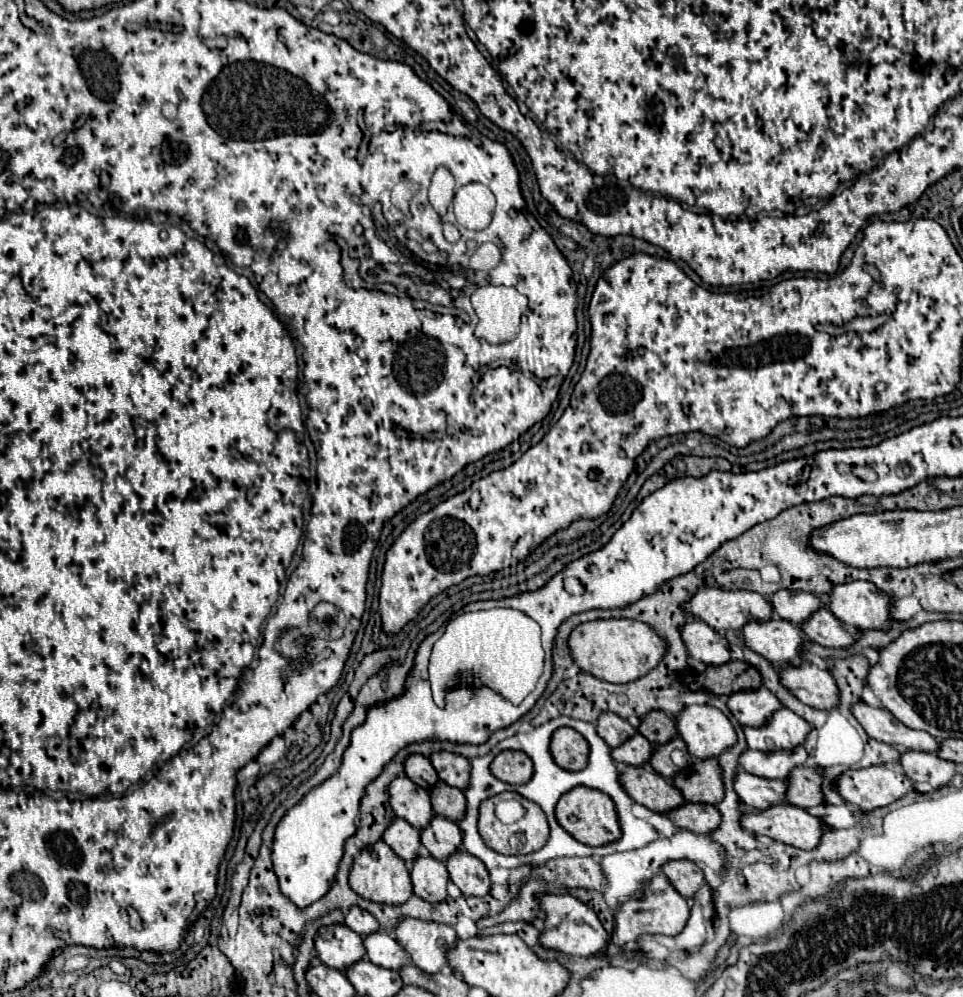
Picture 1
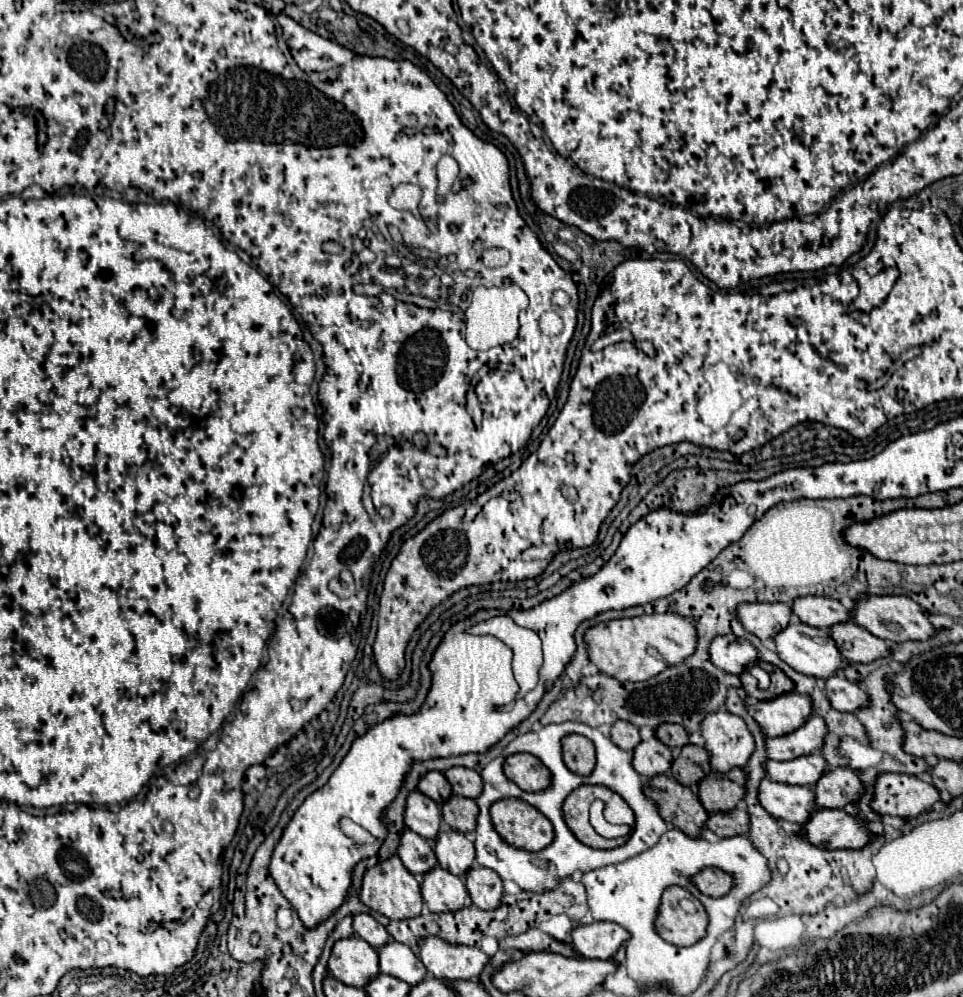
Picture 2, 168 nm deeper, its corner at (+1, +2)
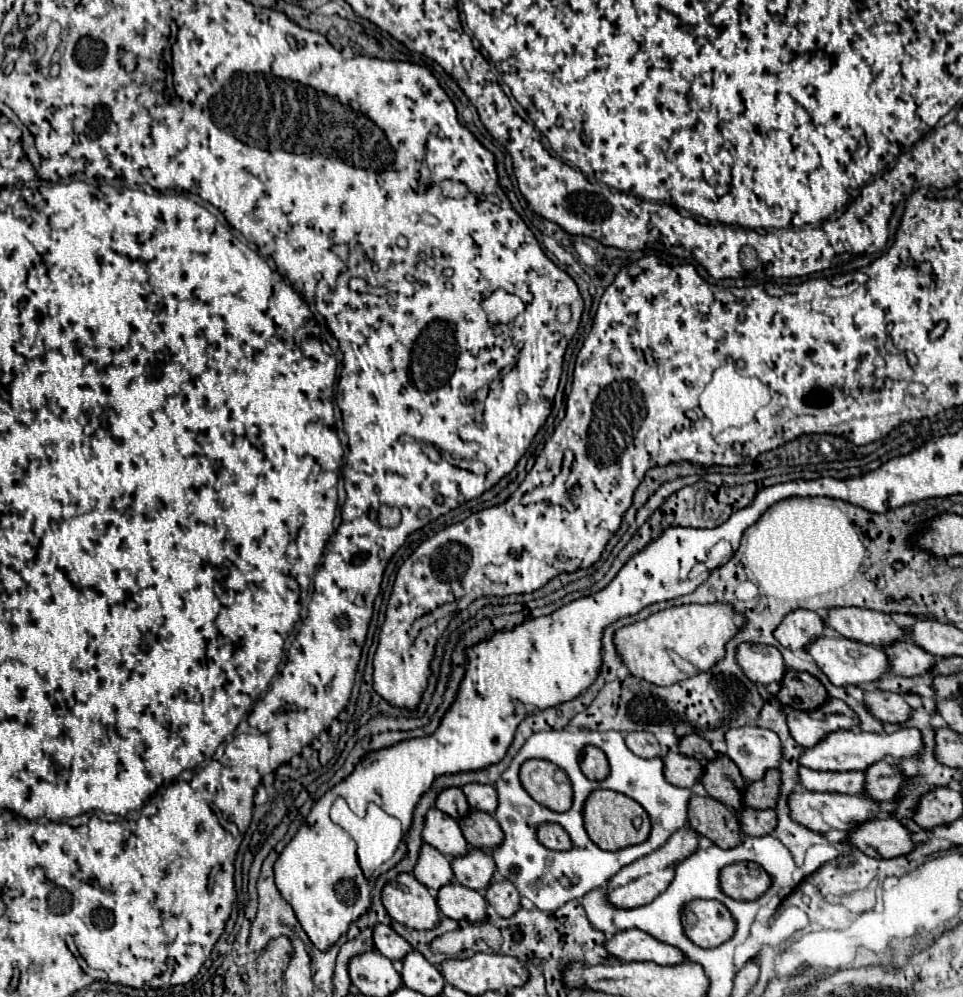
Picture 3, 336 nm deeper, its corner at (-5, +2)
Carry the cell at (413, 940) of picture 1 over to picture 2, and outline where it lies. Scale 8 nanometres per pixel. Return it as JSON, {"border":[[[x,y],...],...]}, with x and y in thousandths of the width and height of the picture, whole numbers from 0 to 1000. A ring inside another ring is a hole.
{"border":[[[444,940],[436,946],[436,962],[444,976],[461,984],[496,982],[509,966],[509,958],[496,950],[474,950],[453,940]]]}

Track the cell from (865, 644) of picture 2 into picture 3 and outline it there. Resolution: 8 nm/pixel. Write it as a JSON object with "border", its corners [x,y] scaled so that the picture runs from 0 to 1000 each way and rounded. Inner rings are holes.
{"border":[[[937,641],[937,645],[928,645],[928,649],[916,651],[920,653],[920,657],[924,657],[924,673],[930,677],[939,679],[957,677],[970,667],[968,657],[943,641]]]}

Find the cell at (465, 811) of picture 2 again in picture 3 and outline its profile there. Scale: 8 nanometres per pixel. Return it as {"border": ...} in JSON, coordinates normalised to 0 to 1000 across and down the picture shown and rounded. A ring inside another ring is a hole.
{"border":[[[488,811],[486,817],[482,817],[476,823],[482,842],[496,852],[513,852],[519,844],[521,844],[521,831],[515,825],[515,821],[509,815],[496,813],[496,811]]]}

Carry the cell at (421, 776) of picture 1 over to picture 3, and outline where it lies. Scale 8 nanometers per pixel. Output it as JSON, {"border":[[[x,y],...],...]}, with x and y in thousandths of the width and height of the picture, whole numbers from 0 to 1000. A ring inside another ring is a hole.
{"border":[[[465,789],[463,793],[457,793],[453,799],[453,809],[471,821],[478,821],[488,813],[486,803],[478,789]]]}

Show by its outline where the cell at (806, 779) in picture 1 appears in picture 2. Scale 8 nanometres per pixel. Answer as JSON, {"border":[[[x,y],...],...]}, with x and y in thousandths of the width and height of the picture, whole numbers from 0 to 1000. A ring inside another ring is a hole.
{"border":[[[868,769],[847,785],[847,805],[860,811],[876,811],[897,797],[897,787],[885,769]]]}

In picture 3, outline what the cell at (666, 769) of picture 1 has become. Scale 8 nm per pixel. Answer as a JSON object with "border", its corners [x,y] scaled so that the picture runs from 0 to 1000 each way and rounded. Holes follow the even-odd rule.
{"border":[[[746,757],[744,761],[737,761],[737,765],[731,765],[727,785],[731,787],[737,799],[750,803],[756,809],[762,809],[764,813],[771,811],[768,801],[775,783],[771,781],[766,769],[754,757]]]}

